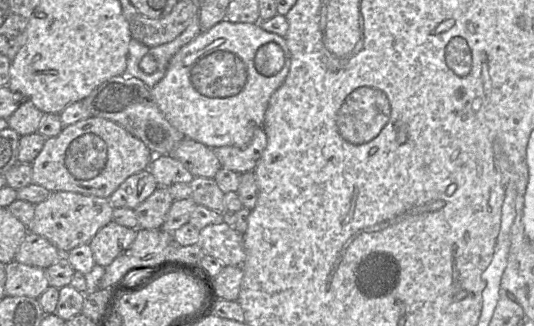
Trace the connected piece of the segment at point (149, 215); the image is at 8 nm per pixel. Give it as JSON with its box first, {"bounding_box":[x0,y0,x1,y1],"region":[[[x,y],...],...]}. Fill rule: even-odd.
{"bounding_box":[134,186,173,228],"region":[[[158,186],[148,198],[134,209],[138,220],[138,228],[161,228],[173,201],[168,187]]]}

